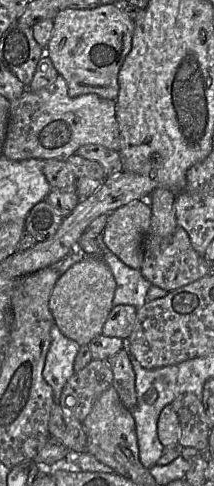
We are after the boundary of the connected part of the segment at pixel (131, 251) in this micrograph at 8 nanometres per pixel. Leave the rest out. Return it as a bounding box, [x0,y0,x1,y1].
[102,200,151,270]

